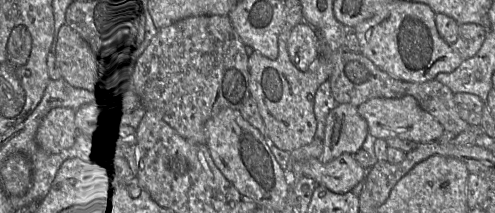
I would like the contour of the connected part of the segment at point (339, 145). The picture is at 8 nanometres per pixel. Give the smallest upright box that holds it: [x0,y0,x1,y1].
[319,103,368,163]

